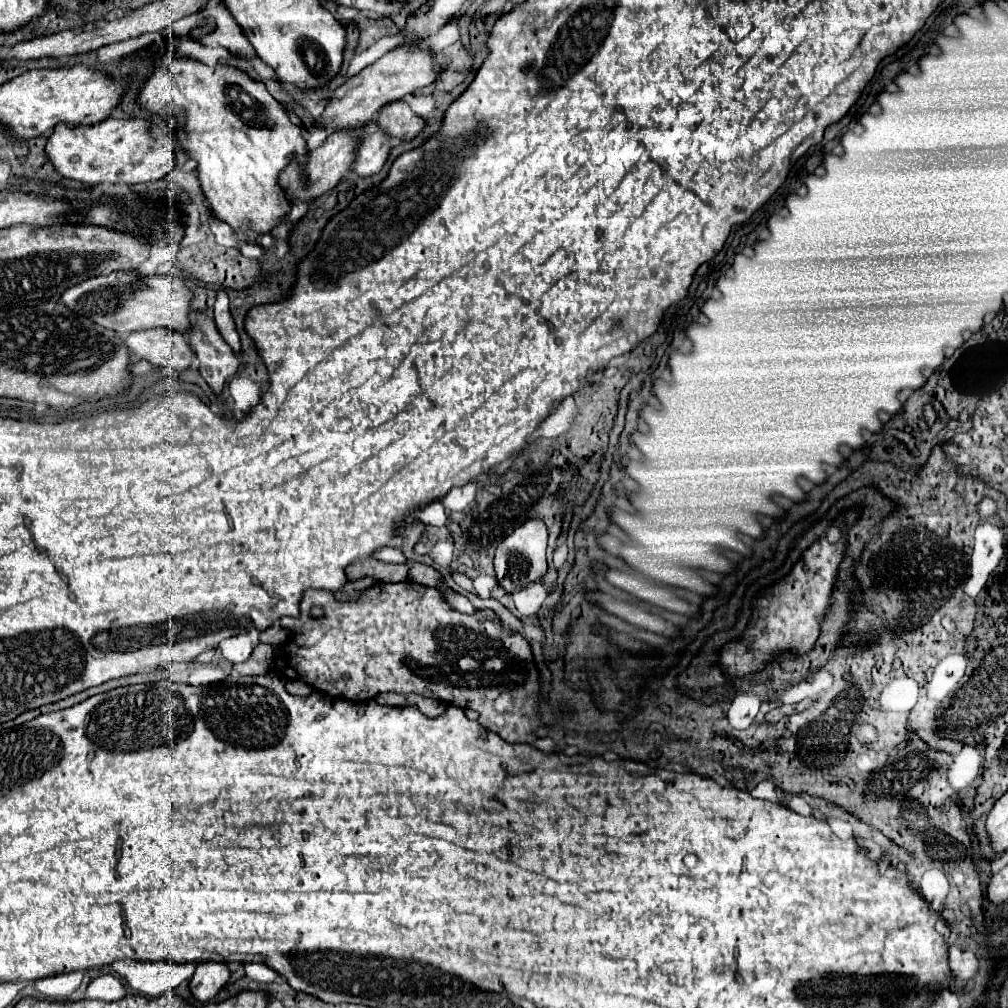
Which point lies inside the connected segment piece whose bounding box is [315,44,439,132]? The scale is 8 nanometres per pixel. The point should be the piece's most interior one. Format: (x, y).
(406, 69)

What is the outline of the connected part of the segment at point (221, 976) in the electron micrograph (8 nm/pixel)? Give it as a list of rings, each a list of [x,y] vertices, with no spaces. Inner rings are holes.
[[[201,962],[195,968],[195,974],[191,978],[191,992],[197,1000],[205,1002],[215,998],[215,994],[227,984],[231,972],[227,964],[221,962]]]

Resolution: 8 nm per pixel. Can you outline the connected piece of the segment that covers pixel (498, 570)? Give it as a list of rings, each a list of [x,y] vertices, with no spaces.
[[[527,520],[525,524],[515,528],[513,534],[509,534],[495,550],[495,574],[499,586],[505,592],[515,592],[527,588],[531,582],[543,580],[547,574],[545,550],[547,550],[547,528],[541,520]]]

